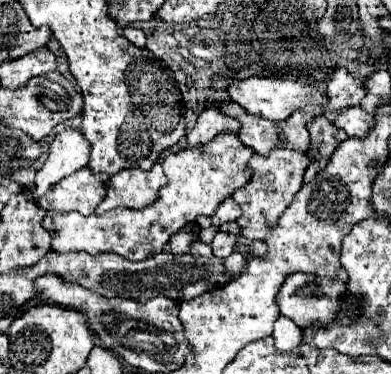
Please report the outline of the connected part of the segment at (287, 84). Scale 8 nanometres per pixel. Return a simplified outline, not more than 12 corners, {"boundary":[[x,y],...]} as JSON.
{"boundary":[[285,78],[231,82],[249,114],[285,122],[307,104],[327,104],[313,86]]}

